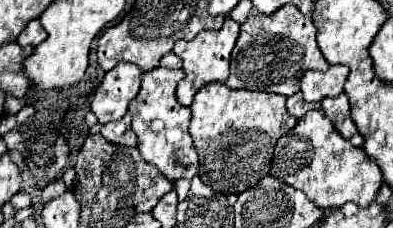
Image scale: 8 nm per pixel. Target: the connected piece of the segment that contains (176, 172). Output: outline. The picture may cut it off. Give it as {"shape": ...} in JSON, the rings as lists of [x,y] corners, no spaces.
{"shape":[[[168,68],[148,70],[142,76],[142,88],[138,96],[130,102],[132,128],[138,136],[138,150],[142,158],[152,166],[156,166],[160,174],[164,174],[168,180],[178,180],[178,178],[192,180],[192,176],[198,172],[196,148],[188,132],[192,112],[190,108],[180,106],[174,96],[176,84],[182,78],[184,78],[184,70],[168,70]]]}

